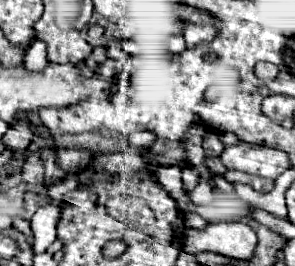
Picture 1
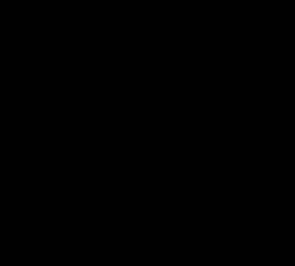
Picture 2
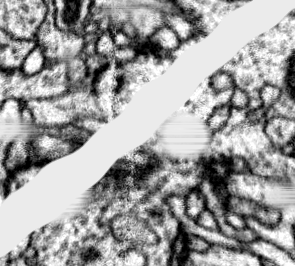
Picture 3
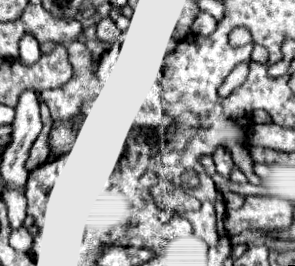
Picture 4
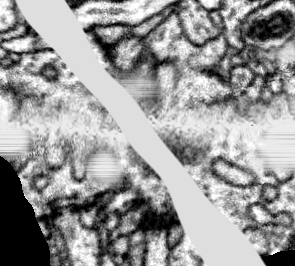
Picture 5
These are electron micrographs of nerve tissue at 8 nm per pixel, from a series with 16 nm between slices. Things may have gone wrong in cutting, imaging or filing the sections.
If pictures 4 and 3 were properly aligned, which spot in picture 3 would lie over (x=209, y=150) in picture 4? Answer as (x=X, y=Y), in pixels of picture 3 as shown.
(x=183, y=193)

